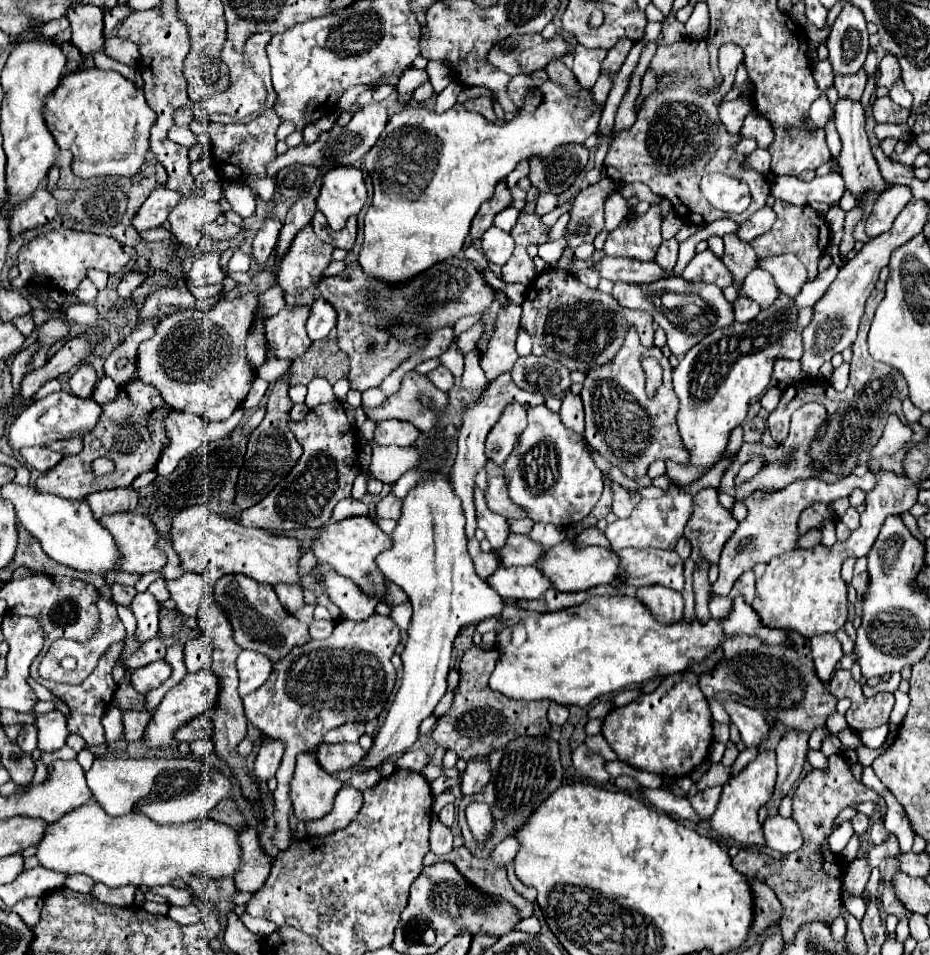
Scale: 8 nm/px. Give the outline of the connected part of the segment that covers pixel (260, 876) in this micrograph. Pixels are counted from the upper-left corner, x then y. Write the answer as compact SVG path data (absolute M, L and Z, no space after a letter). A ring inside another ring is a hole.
M244 828L240 832L238 842L240 842L238 846L242 848L242 862L240 862L238 872L234 874L236 890L238 892L256 892L264 884L264 880L268 878L272 860L260 848L256 830Z

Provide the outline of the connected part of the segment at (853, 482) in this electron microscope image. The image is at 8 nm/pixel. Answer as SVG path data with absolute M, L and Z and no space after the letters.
M866 472L864 478L858 476L846 476L834 484L826 484L824 480L818 478L808 478L808 480L798 480L792 482L790 486L786 486L780 492L774 492L770 496L766 496L764 500L756 500L756 498L748 498L746 506L748 506L748 516L744 522L738 524L736 532L732 534L732 538L724 544L722 556L720 556L720 576L716 580L716 584L710 590L710 598L712 596L728 596L728 592L732 590L732 584L736 582L736 578L740 574L744 574L746 570L754 568L758 562L770 562L774 556L780 556L788 550L796 548L796 540L798 540L798 516L802 514L802 510L806 510L808 506L812 506L814 502L823 502L828 504L834 500L848 496L846 490L854 490L860 488L864 492L872 490L872 472Z

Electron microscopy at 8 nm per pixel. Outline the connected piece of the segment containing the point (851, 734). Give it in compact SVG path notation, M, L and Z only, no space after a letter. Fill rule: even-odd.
M846 728L837 735L840 742L848 749L856 750L860 745L860 739L851 728Z

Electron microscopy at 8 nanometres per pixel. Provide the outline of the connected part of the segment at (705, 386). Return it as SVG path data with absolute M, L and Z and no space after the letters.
M780 294L776 302L768 310L762 310L754 320L746 324L732 322L728 328L708 334L688 350L674 368L672 378L674 392L680 400L676 424L682 444L690 454L684 466L698 466L702 468L702 474L708 472L708 468L726 452L730 432L744 422L750 402L770 384L774 360L798 360L800 356L802 340L798 334L798 308L792 298L784 294Z

